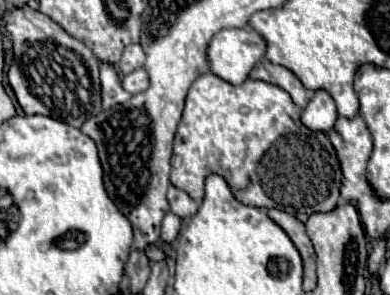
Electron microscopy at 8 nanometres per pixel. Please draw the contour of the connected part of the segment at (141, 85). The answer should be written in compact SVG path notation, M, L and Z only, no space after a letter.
M136 69L134 73L128 73L124 75L122 79L122 87L128 91L128 93L140 93L140 91L146 91L150 85L148 81L148 73L144 69Z

